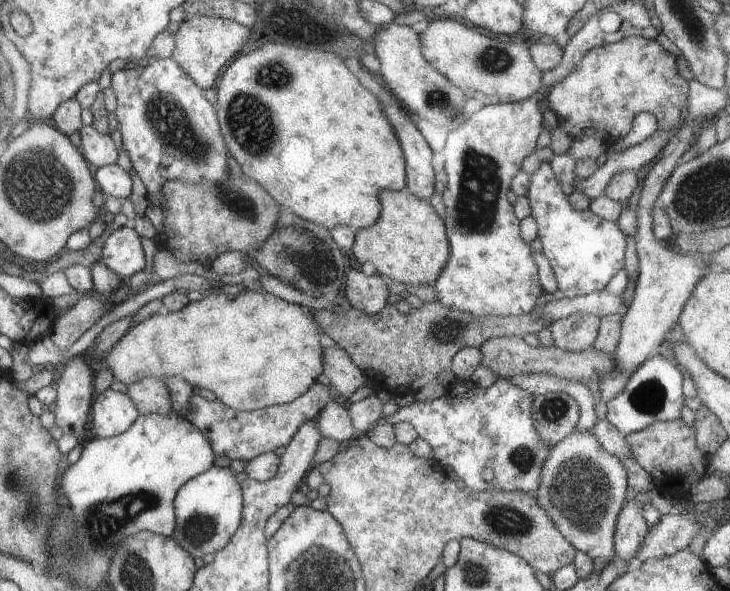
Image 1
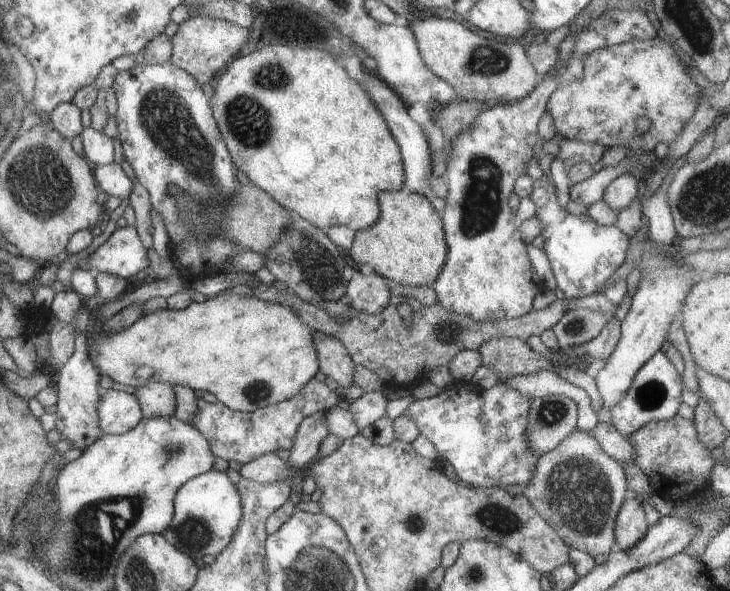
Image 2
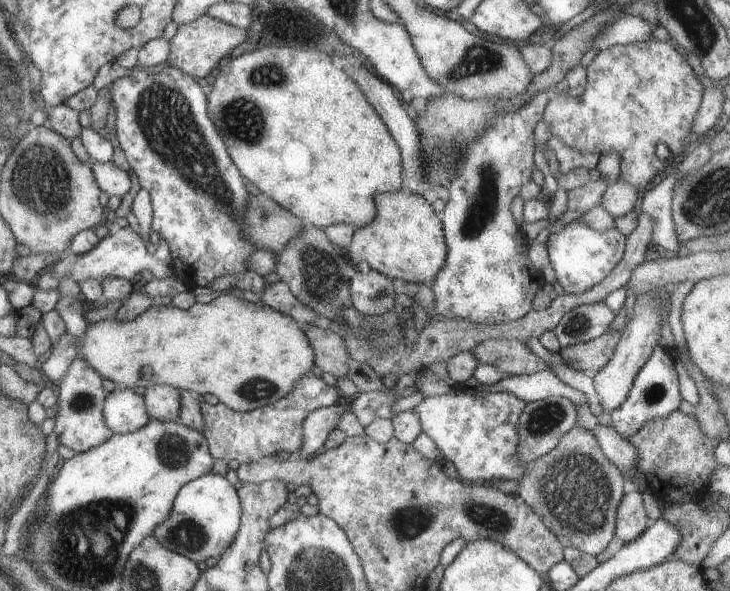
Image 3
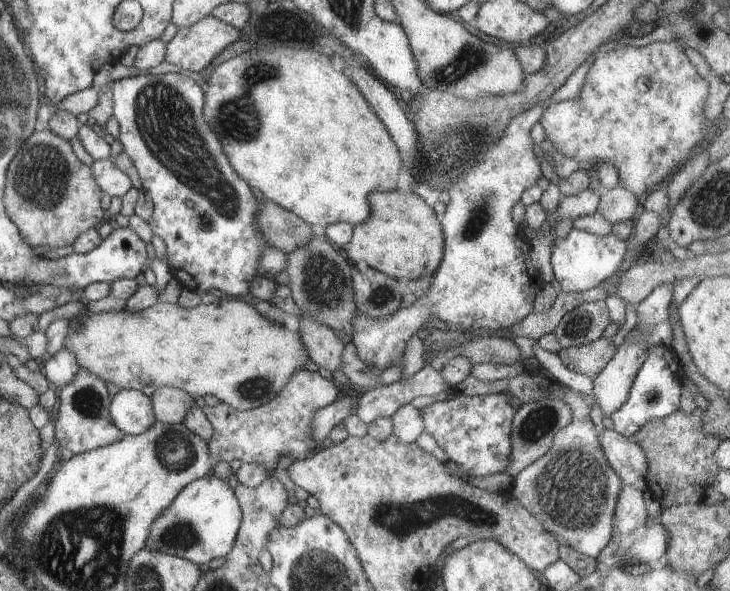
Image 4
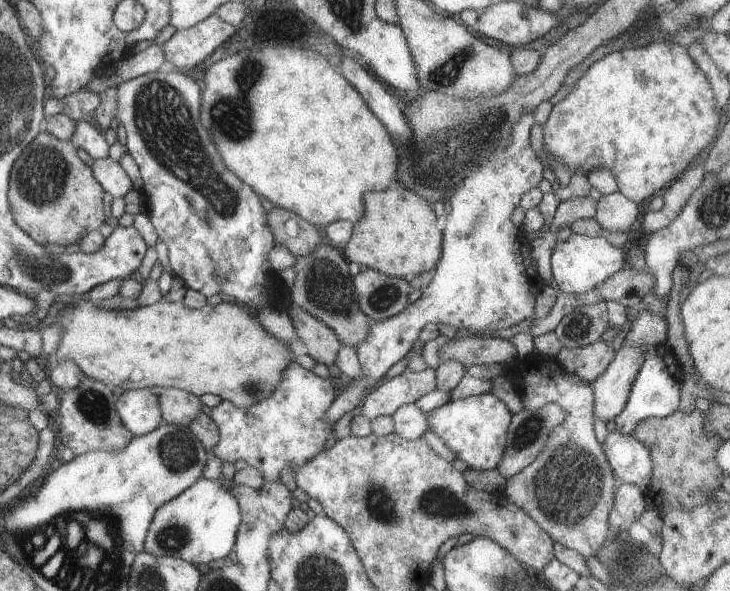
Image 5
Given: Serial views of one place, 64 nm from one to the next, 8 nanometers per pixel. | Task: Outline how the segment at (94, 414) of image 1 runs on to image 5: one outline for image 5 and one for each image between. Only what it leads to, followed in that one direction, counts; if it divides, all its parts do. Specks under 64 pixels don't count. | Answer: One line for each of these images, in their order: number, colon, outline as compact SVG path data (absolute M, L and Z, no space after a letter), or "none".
2: M103 390L99 402L99 426L105 436L121 436L143 420L139 398L121 390Z
3: M113 390L103 404L103 416L107 426L115 434L135 434L151 420L147 402L131 390Z
4: M119 390L111 398L111 422L121 432L125 432L125 436L141 436L145 430L149 430L157 422L151 396L145 396L141 390Z
5: M149 388L123 392L117 398L115 408L119 410L125 430L129 430L135 438L147 436L163 424L159 396L155 396Z

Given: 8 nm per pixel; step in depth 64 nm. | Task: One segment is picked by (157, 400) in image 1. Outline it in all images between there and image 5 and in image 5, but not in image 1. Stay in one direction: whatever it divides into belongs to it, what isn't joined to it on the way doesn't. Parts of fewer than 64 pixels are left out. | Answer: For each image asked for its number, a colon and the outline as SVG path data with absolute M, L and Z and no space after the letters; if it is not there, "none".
2: M145 382L141 388L137 388L135 396L139 398L143 418L173 418L177 408L177 396L175 388L165 382Z
3: M149 386L143 392L143 398L147 402L147 412L151 420L161 422L177 422L179 410L183 406L183 394L179 388L173 386Z
4: M157 388L151 394L157 422L179 426L185 422L189 410L195 406L195 398L179 388Z
5: M159 388L159 406L163 414L165 424L189 428L187 424L193 422L193 418L199 418L203 402L195 394L187 394L185 390L175 388Z

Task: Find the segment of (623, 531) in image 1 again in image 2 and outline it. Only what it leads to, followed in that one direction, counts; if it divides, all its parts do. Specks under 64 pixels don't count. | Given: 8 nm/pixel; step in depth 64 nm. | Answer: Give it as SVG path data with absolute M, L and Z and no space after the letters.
M627 498L615 518L615 542L623 552L631 550L641 538L645 538L647 530L649 522L645 518L645 504L641 498Z

